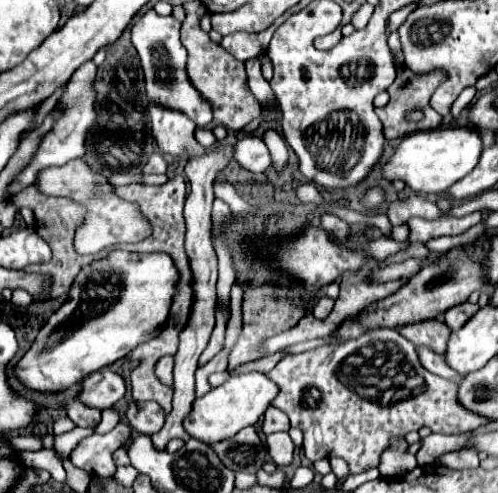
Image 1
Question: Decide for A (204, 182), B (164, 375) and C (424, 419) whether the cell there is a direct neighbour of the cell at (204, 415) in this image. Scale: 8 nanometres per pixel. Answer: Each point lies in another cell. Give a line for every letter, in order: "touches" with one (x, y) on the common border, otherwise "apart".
A: touches (185, 417)
B: apart
C: touches (275, 386)

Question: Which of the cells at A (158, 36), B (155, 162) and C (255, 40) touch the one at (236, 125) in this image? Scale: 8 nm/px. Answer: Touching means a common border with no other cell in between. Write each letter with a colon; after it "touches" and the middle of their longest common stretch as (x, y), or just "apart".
A: touches (188, 76)
B: apart
C: touches (231, 53)

